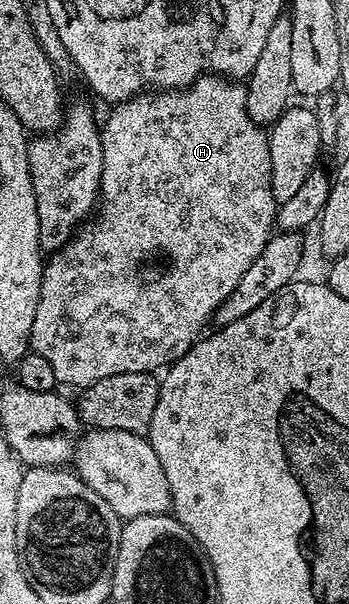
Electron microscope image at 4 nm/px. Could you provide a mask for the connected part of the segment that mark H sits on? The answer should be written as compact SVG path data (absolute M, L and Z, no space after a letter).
M206 73L187 87L157 89L152 93L135 95L116 104L110 111L113 112L103 119L101 127L103 173L99 206L69 242L48 256L41 272L39 309L35 309L35 321L29 334L31 351L51 365L58 384L66 383L76 389L90 387L95 381L103 381L103 377L115 377L115 373L153 373L158 370L156 367L168 368L176 359L186 355L190 347L202 338L204 327L210 326L213 312L223 305L227 297L231 297L243 273L251 269L251 261L263 253L263 245L267 245L270 235L274 234L279 206L271 193L269 137L266 128L247 113L247 93L240 82L216 73Z

